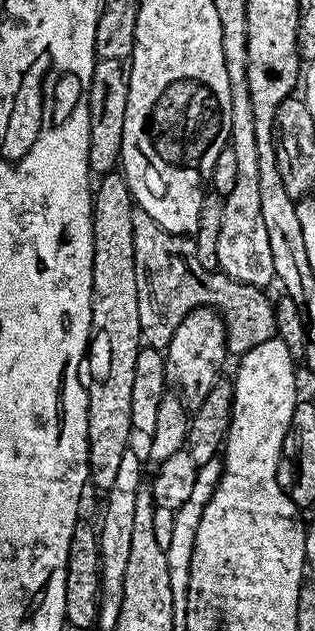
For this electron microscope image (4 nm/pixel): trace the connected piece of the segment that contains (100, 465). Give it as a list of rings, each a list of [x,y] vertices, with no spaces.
[[[115,170],[107,176],[101,177],[97,183],[94,197],[94,225],[92,226],[92,242],[94,253],[92,254],[92,322],[90,323],[90,342],[88,345],[88,372],[90,368],[90,380],[88,376],[88,387],[86,397],[88,398],[88,458],[90,459],[89,483],[99,488],[102,494],[109,492],[112,482],[116,482],[116,474],[120,471],[120,462],[124,462],[124,454],[131,447],[130,436],[134,432],[132,426],[132,382],[136,379],[136,358],[138,349],[143,347],[142,327],[140,326],[140,302],[136,294],[136,254],[132,246],[132,214],[136,207],[134,197],[130,194],[130,187],[126,177],[121,171]]]

